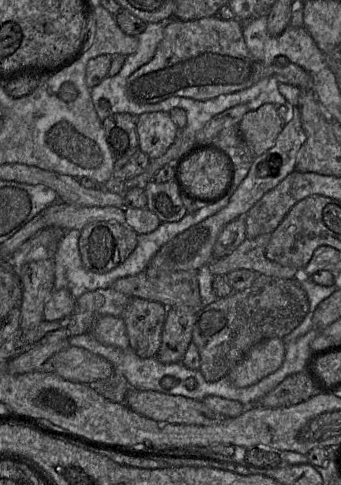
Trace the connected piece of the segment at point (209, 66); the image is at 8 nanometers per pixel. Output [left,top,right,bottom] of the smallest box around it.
[126,16,313,104]

